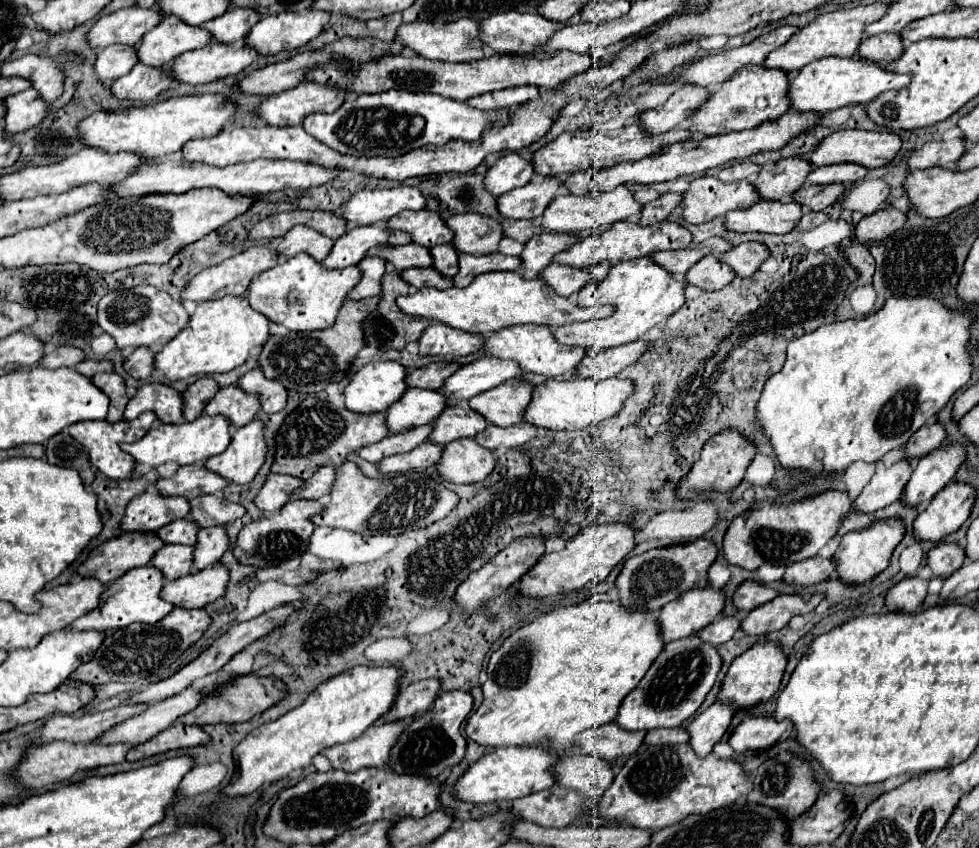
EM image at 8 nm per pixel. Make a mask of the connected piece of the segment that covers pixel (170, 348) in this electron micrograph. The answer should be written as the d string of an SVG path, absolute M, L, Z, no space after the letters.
M222 297L216 301L198 303L188 325L164 345L154 359L154 367L170 381L180 381L192 375L228 373L248 359L248 353L264 345L268 339L268 319L256 313L244 297Z

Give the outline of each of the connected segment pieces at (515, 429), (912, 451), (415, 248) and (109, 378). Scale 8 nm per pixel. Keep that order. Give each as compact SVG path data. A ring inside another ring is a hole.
M516 423L510 427L496 427L496 425L486 425L484 431L476 433L474 441L486 449L498 449L498 447L520 447L524 443L528 443L534 435L538 433L538 429L534 425L528 423Z
M932 421L910 437L904 457L906 459L920 459L922 455L930 453L932 449L938 449L938 445L942 445L944 441L946 441L944 425L940 425L938 421Z
M412 243L404 247L380 247L378 257L392 263L398 271L410 267L432 267L432 257L428 257L428 249Z
M98 373L94 375L92 383L104 391L110 399L110 407L108 407L108 415L106 415L106 421L108 423L116 423L122 419L122 413L124 413L124 407L128 403L128 395L126 395L126 385L124 385L124 379L118 375L118 373Z

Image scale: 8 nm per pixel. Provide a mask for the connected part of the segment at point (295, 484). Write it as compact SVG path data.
M270 473L266 477L266 483L262 485L260 493L256 495L254 505L266 513L274 513L288 501L288 493L292 493L292 489L298 489L300 485L302 485L302 481L298 477Z

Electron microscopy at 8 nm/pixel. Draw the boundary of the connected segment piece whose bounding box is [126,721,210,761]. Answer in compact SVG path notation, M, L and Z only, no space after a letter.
M176 721L174 725L170 725L162 733L148 739L146 743L132 747L126 755L126 761L138 761L142 757L150 757L156 753L180 749L180 747L194 747L194 745L208 743L208 741L210 741L210 735L204 733L202 727L198 727L198 725L192 727L192 725L184 725L184 723Z

